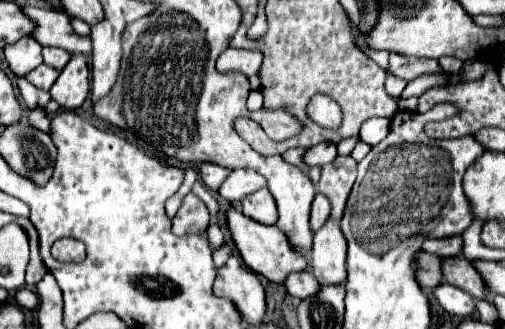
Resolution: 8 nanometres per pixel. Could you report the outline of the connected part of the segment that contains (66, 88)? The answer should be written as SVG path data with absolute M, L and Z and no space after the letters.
M73 55L65 65L55 85L51 87L51 97L69 111L75 111L83 105L89 95L89 63L83 55Z

